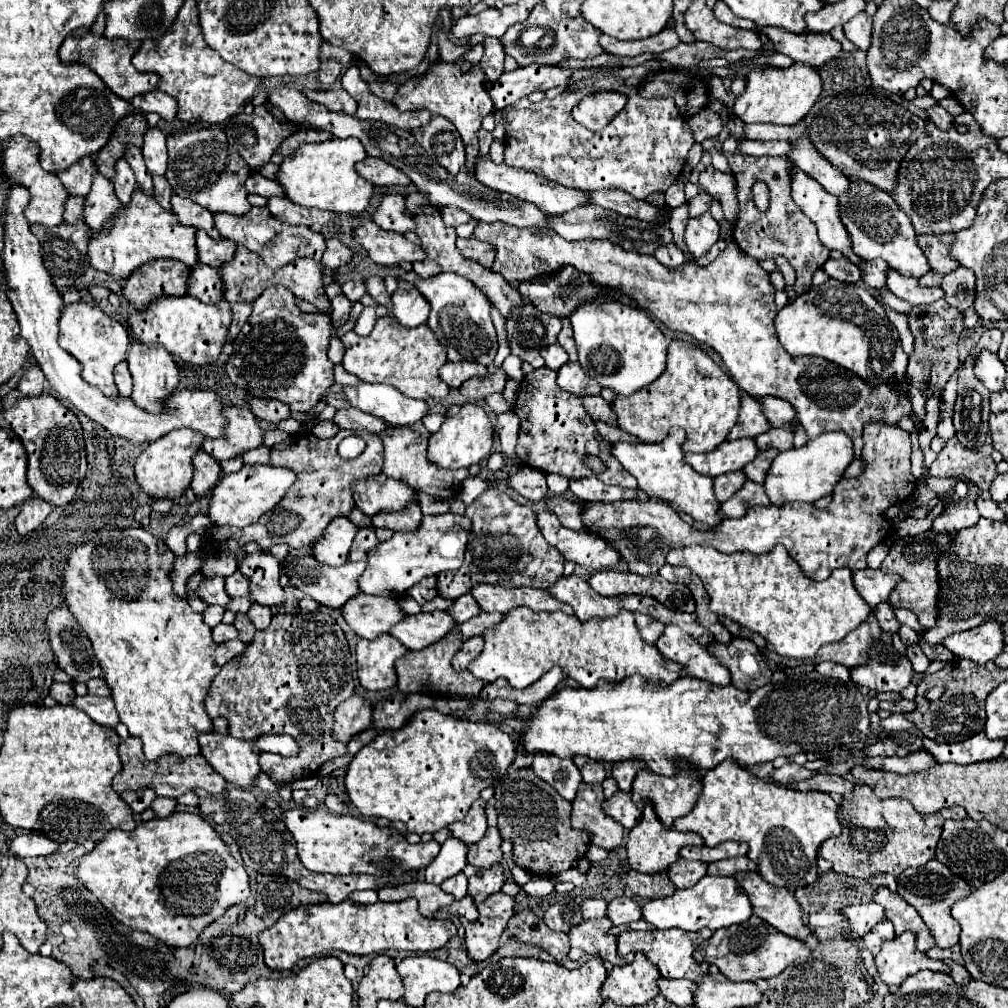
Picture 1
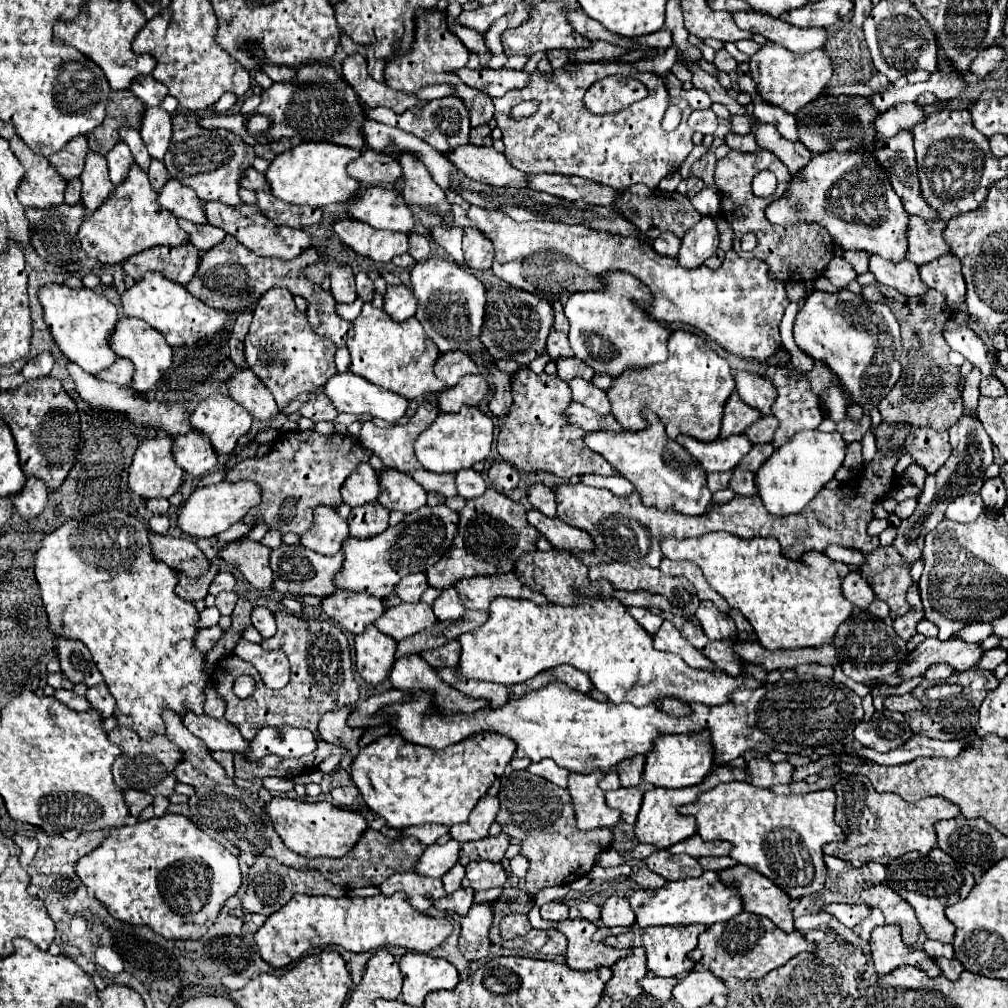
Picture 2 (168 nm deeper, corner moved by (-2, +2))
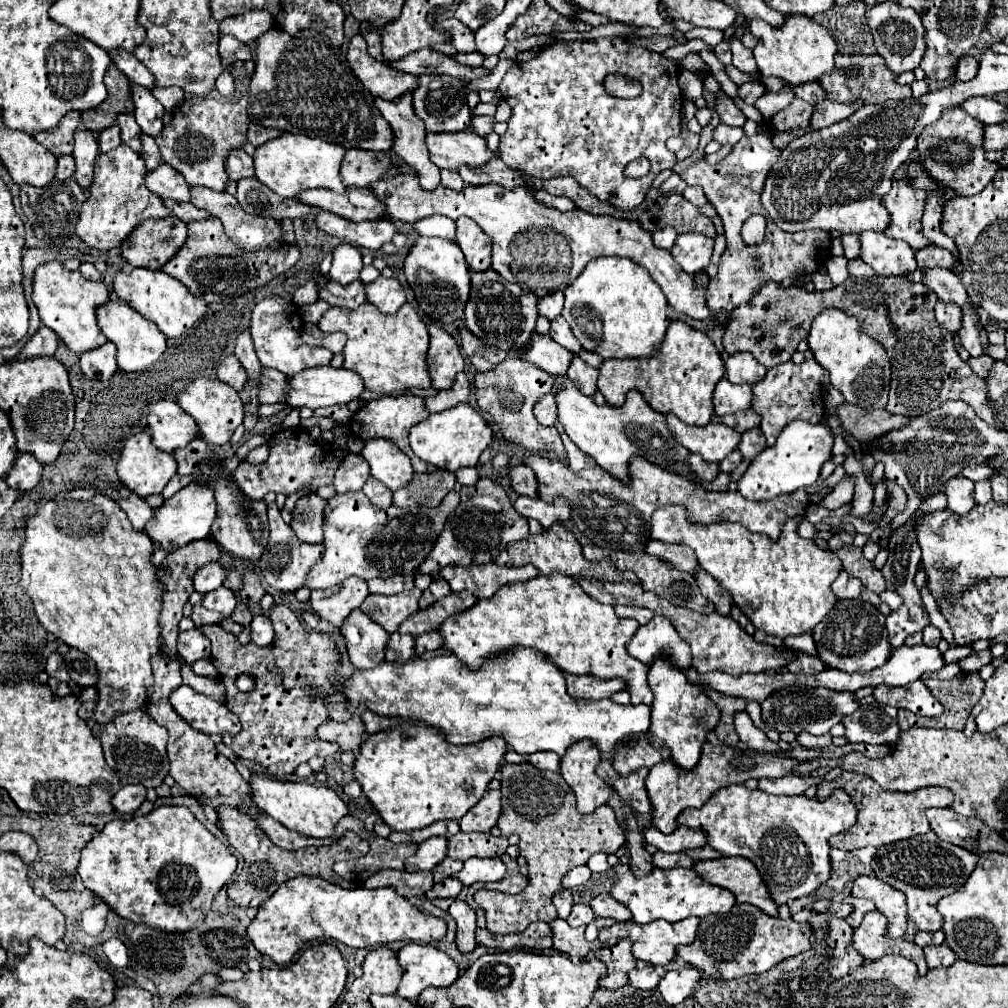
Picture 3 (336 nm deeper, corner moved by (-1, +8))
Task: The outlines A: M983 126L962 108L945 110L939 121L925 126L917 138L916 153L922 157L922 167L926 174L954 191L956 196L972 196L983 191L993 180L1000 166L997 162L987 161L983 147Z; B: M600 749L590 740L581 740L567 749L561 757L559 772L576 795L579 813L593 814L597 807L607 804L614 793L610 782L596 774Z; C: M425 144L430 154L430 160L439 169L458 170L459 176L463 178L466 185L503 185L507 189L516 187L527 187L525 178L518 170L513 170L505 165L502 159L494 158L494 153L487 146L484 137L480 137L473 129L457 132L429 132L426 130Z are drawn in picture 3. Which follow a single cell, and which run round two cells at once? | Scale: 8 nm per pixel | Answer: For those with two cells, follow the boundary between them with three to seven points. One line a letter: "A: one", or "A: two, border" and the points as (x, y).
A: one
B: one
C: two, border (493, 158), (478, 167), (470, 167), (463, 163), (459, 169)

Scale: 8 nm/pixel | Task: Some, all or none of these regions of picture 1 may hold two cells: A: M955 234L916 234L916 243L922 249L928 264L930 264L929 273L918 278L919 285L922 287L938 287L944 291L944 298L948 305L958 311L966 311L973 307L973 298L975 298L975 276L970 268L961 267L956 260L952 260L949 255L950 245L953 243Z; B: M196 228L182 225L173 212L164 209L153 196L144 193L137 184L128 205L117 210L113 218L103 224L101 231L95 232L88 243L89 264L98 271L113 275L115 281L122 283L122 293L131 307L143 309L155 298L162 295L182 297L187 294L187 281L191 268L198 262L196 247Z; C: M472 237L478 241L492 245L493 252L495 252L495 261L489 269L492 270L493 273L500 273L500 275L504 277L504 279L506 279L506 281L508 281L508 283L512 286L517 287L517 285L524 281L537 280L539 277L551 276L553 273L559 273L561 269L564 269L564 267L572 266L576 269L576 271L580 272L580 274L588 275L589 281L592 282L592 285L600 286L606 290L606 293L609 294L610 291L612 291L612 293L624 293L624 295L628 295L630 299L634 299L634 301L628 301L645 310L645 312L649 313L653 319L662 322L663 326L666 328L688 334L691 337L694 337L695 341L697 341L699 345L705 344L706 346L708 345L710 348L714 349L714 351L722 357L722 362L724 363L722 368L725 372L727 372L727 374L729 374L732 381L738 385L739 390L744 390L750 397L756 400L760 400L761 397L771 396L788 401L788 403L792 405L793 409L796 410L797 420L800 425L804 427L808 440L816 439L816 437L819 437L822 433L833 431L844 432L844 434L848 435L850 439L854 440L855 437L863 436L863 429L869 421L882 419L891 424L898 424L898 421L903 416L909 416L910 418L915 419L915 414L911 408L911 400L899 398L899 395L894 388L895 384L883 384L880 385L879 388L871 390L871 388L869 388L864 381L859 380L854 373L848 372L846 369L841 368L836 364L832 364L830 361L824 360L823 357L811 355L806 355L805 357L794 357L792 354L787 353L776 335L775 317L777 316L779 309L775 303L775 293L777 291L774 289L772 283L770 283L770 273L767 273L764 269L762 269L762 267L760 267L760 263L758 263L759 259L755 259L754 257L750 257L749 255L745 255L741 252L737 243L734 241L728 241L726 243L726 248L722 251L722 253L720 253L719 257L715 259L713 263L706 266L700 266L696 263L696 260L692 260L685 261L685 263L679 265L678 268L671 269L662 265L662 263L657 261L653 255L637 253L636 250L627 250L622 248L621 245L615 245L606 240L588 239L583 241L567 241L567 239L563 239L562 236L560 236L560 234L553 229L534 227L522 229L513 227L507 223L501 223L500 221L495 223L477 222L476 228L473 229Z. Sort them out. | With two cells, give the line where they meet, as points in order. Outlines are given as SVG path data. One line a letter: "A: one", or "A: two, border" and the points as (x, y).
A: two, border (959, 266), (945, 273), (931, 270)
B: two, border (191, 267), (176, 259), (156, 258), (140, 264), (121, 282)
C: one

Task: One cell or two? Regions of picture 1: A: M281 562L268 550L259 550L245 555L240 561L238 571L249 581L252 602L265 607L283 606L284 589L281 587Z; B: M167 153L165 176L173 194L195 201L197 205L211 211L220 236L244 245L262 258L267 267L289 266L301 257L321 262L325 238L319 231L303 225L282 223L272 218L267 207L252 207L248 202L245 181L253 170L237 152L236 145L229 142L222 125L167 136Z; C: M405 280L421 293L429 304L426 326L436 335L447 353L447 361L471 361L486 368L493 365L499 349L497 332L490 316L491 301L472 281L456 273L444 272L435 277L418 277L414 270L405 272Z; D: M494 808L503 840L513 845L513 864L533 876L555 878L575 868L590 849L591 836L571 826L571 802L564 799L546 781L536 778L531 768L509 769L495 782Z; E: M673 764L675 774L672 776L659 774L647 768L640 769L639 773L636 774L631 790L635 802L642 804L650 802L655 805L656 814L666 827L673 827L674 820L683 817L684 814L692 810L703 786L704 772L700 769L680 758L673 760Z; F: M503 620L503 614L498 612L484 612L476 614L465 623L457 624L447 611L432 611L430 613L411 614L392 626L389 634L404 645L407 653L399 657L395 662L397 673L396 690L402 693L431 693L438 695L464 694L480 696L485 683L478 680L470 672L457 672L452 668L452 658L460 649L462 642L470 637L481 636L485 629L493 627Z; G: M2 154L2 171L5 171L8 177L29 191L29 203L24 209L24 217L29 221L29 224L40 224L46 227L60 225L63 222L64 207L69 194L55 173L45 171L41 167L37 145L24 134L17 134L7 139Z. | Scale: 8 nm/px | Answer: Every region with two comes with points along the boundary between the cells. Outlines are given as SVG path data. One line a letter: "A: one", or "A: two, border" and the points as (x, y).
A: one
B: two, border (252, 208), (239, 215), (220, 211), (214, 214)
C: one
D: one
E: one
F: two, border (457, 624), (431, 644), (418, 650), (407, 650)
G: one

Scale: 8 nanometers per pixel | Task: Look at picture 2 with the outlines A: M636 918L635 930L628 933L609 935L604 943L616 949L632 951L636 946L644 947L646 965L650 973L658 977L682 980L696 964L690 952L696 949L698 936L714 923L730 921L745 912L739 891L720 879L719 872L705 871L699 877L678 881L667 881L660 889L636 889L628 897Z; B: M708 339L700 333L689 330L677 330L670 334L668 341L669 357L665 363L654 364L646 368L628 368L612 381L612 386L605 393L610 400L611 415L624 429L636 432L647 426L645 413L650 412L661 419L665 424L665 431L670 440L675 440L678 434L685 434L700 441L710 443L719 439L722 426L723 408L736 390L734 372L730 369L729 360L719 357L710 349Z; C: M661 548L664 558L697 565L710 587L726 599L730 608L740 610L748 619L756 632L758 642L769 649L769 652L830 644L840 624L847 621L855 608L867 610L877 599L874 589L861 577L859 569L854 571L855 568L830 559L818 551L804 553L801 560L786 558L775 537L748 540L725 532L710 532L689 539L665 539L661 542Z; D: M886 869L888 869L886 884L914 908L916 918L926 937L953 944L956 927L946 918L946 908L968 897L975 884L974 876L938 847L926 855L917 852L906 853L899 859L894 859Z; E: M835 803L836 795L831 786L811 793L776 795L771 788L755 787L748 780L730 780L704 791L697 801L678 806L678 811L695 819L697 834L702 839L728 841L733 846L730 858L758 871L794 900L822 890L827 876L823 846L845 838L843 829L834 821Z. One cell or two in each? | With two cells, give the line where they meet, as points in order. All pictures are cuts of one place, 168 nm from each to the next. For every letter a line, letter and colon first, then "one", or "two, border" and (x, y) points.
A: two, border (707, 926), (695, 923), (688, 925), (655, 925), (644, 928), (636, 927)
B: one
C: two, border (851, 568), (841, 582), (841, 593), (855, 607)
D: one
E: one

